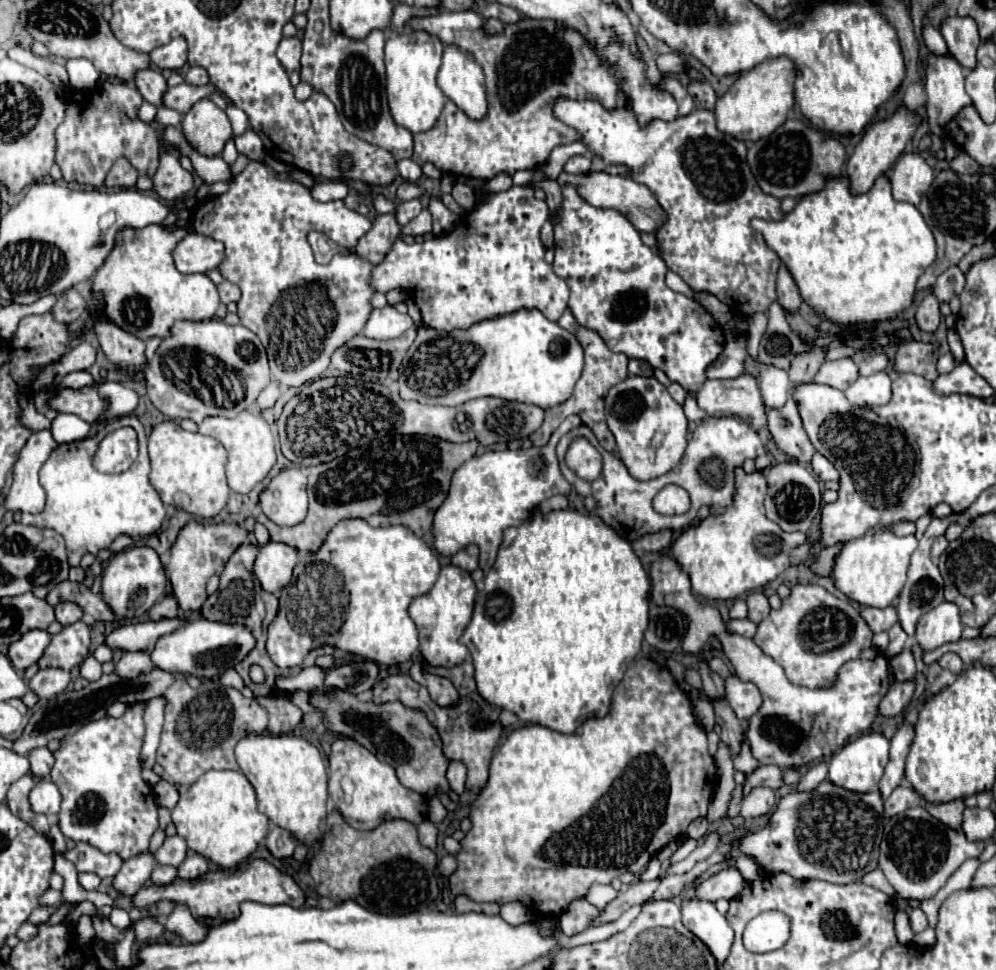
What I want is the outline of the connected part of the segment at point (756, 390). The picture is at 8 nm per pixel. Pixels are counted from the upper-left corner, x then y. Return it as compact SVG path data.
M748 373L736 379L706 379L696 393L696 401L708 417L736 417L742 421L766 417L758 379Z

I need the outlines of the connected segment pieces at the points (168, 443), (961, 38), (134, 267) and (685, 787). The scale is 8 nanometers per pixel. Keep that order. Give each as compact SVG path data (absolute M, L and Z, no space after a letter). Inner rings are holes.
M162 421L148 437L148 453L152 463L150 483L166 505L188 511L202 519L210 519L224 509L230 497L230 487L224 475L228 453L220 441L202 433L184 431L174 421Z
M946 17L940 25L940 33L948 45L950 55L966 69L976 65L976 47L980 45L978 27L972 17Z
M176 221L174 229L166 229L160 223L146 225L142 229L120 229L116 243L108 253L104 265L96 271L92 287L104 291L108 303L108 317L124 331L144 337L168 337L174 321L204 321L216 315L220 297L216 285L208 275L182 275L172 259L172 249L180 239L188 235L186 221ZM146 327L146 331L144 331Z
M636 659L628 671L624 673L622 681L612 693L612 705L606 717L602 719L588 719L580 731L580 735L564 735L558 731L552 731L542 725L526 725L508 735L508 739L498 747L490 761L490 775L476 797L472 809L470 809L470 821L472 829L466 833L466 837L460 841L460 853L456 855L458 867L450 875L450 891L454 895L466 895L472 901L496 901L500 905L510 903L510 901L522 901L532 913L538 915L560 915L572 901L582 899L588 891L588 887L596 883L610 883L614 877L622 875L628 869L626 863L626 851L628 851L628 861L634 865L630 873L640 875L640 871L648 865L648 861L670 841L682 839L686 827L700 815L706 815L708 803L714 795L714 783L716 783L716 763L708 753L706 745L706 731L696 723L694 713L692 713L692 703L690 699L680 691L678 683L670 675L666 667L660 667L652 659Z

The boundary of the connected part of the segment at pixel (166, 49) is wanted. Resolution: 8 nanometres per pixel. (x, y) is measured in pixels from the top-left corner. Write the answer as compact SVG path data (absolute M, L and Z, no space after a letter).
M176 37L170 43L158 47L156 51L150 53L150 59L160 67L160 69L170 69L170 71L178 71L188 57L188 49L186 49L186 39L184 37Z

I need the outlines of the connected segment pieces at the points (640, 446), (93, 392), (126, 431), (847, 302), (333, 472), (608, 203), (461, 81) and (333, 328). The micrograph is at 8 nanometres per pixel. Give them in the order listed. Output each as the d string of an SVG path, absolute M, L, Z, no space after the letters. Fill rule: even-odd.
M628 375L606 395L606 423L616 437L616 449L622 463L634 479L654 479L668 473L684 455L688 421L682 405L672 399L668 389L656 377Z
M82 387L82 389L58 389L54 399L50 401L52 409L58 409L60 413L74 413L80 419L94 423L98 421L106 407L108 401L100 397L96 387Z
M120 427L108 433L92 457L92 463L102 473L126 471L138 457L138 439L132 427Z
M880 175L870 191L862 195L850 193L848 177L830 177L818 193L802 195L796 207L780 221L754 219L752 227L762 233L770 249L778 253L788 271L792 273L802 299L816 311L824 313L838 325L852 323L876 323L896 317L908 309L916 295L916 281L928 265L936 259L936 243L922 213L902 201L894 201L890 193L890 181Z
M388 435L384 441L374 441L368 447L350 449L346 455L336 457L328 463L320 463L308 467L308 515L304 523L294 527L278 527L264 513L258 521L270 531L272 541L288 543L304 553L314 553L326 541L328 531L342 519L364 519L372 527L388 527L388 525L404 525L416 535L424 535L432 529L432 517L436 509L444 503L450 487L452 473L468 459L472 459L478 451L478 441L466 443L450 443L430 435Z
M594 171L590 175L568 175L568 173L560 173L558 183L560 185L564 185L564 183L576 185L578 187L578 193L588 203L592 203L594 207L604 207L604 209L610 207L610 209L616 209L616 211L628 215L628 219L636 225L638 231L656 233L660 229L660 225L666 221L666 211L660 207L660 203L658 203L658 217L656 217L656 197L654 197L654 193L646 185L636 183L630 177L608 175L608 173L602 173L602 171Z
M446 45L438 71L438 87L468 117L482 119L488 109L484 73L474 55L456 45Z
M250 161L242 173L234 175L228 183L228 191L204 199L192 209L192 229L194 233L208 235L212 239L224 241L226 245L226 259L218 267L222 277L236 283L242 291L240 299L240 323L254 331L266 345L270 357L270 369L276 381L288 387L296 387L314 379L326 371L330 363L330 355L342 347L348 339L362 333L370 311L372 311L372 295L374 289L370 287L370 277L374 265L368 259L362 259L354 247L358 239L370 231L372 221L356 211L346 209L342 201L328 201L320 203L312 197L312 189L296 183L296 181L282 181L278 173L262 161ZM322 231L340 247L348 249L346 255L334 255L328 265L318 265L314 261L308 233Z

